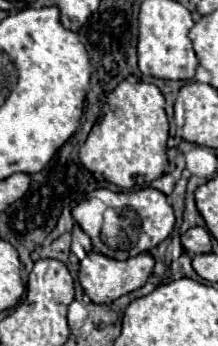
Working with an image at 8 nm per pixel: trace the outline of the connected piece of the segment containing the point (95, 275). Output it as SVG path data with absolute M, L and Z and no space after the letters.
M90 251L82 261L80 261L80 273L78 273L78 279L80 279L80 285L84 289L84 293L92 299L92 303L100 303L100 305L110 305L112 301L116 301L118 297L134 291L134 289L140 289L150 273L152 273L152 267L154 267L154 259L150 253L142 253L142 255L136 255L136 257L130 257L126 261L116 261L116 259L108 259L96 251Z

